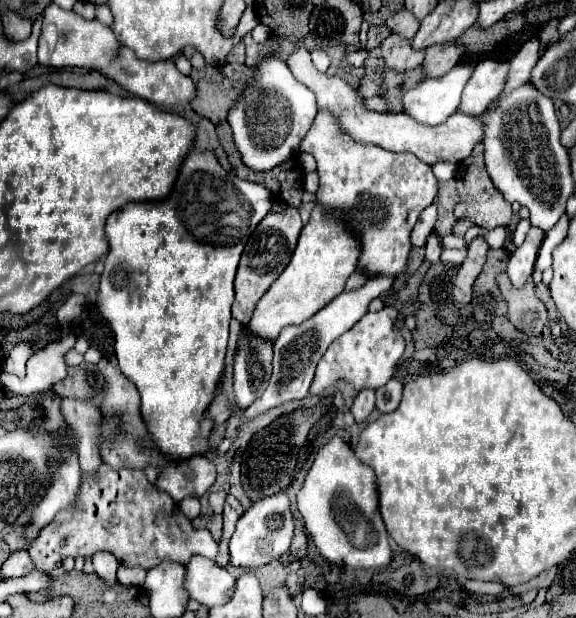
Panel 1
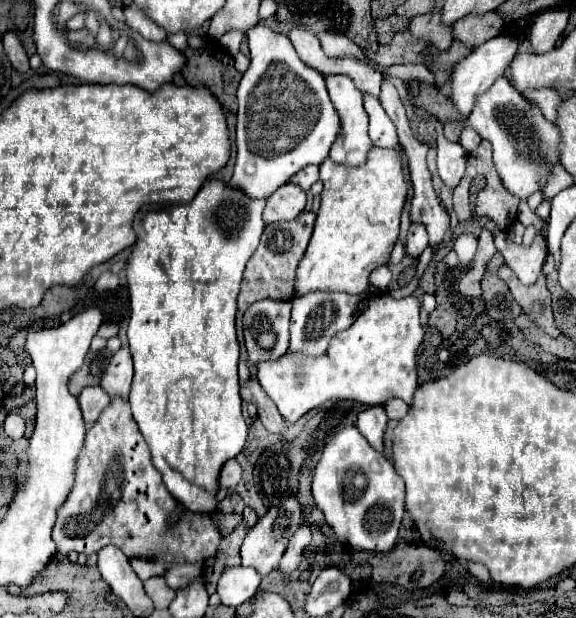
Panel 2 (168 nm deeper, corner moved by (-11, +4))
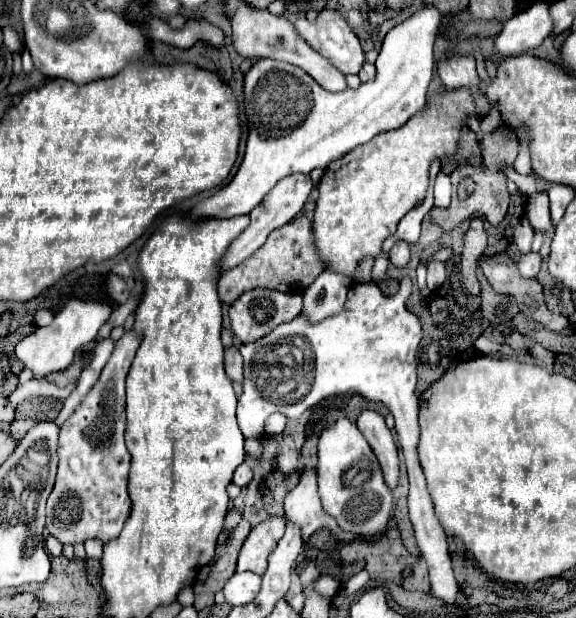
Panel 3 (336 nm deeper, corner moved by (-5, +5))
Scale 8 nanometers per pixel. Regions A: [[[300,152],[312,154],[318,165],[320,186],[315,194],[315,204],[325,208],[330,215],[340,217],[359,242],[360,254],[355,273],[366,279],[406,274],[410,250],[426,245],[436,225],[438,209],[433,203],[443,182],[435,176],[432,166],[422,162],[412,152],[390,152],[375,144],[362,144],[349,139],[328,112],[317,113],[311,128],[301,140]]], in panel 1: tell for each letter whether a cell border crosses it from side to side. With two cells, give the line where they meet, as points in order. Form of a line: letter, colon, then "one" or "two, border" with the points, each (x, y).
A: two, border (432, 205), (430, 204), (415, 221), (410, 232), (410, 242), (413, 246)

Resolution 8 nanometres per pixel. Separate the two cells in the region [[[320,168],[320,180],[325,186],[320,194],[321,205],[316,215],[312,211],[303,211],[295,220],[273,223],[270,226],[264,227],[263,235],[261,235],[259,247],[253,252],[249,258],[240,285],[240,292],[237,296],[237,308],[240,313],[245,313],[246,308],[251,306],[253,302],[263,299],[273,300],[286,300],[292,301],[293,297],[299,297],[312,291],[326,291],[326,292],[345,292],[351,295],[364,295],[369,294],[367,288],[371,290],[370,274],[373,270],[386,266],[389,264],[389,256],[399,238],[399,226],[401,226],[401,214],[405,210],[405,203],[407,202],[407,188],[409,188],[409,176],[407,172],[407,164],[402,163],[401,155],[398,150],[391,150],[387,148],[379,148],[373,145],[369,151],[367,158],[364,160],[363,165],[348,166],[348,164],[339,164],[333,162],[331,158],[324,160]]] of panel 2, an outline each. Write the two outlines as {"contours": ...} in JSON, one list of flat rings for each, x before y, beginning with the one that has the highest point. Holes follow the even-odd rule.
{"contours":[[[373,145,363,165,348,166,324,160,320,168,320,180,325,186,320,194,321,205,310,242,296,270,295,297,312,291,345,292,351,295,369,294,370,274,373,270,389,264,389,256,399,238,401,214,407,202,409,176,407,164,402,163,398,150,379,148]],[[303,211,295,220,264,227,259,247,249,258,243,272,240,292,237,296,237,308,240,313,245,313,246,308,258,300,292,301,296,292,296,270,307,251,315,221,316,215,312,211]]]}

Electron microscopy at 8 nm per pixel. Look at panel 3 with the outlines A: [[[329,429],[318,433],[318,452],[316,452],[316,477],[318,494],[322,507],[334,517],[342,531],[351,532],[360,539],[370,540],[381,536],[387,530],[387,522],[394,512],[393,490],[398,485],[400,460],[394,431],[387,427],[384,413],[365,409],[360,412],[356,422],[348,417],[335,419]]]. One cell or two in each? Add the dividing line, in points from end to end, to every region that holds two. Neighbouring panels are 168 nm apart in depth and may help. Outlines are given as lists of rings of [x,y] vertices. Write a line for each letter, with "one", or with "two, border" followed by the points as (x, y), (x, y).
A: two, border (356, 422), (356, 428), (372, 451), (380, 466), (384, 480), (392, 490)

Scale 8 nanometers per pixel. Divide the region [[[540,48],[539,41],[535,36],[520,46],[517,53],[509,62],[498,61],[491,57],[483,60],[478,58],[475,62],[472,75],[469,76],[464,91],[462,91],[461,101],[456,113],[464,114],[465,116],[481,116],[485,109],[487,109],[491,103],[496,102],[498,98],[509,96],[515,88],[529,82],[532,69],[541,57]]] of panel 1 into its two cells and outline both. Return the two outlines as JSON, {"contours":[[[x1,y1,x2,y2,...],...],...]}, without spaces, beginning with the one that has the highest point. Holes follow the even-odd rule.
{"contours":[[[536,36,519,47,517,53,509,61,508,74,499,98,509,96,515,88,530,81,532,69,541,57,540,48]],[[493,58,476,60,472,75,466,82,460,104,456,113,465,116,481,116,491,103,498,100,505,77,507,77,509,62]]]}

